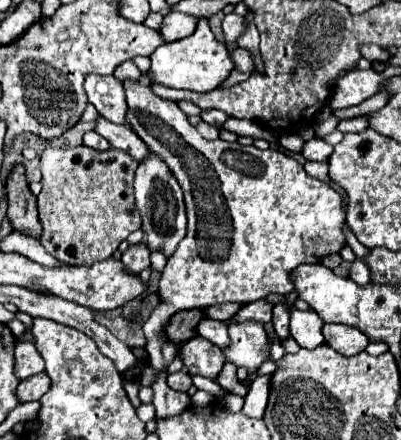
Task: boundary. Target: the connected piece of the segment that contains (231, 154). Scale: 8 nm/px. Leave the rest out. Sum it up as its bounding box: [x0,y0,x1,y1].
[126,78,346,418]

